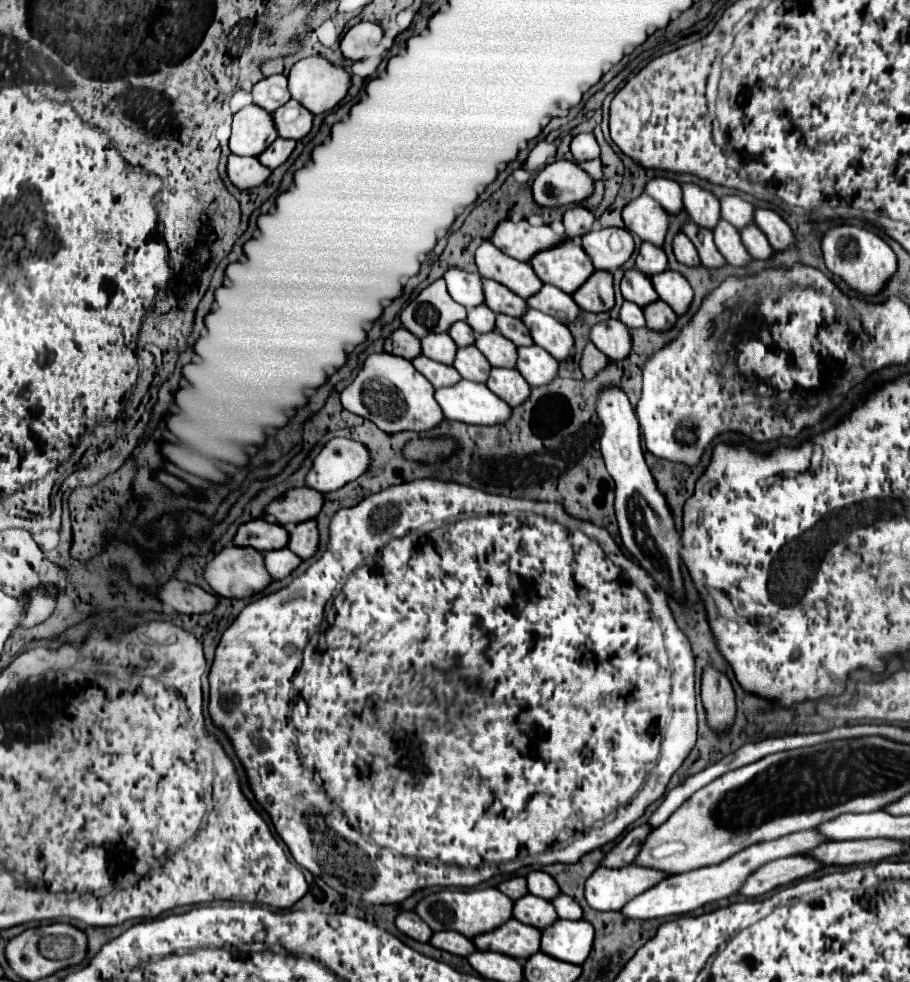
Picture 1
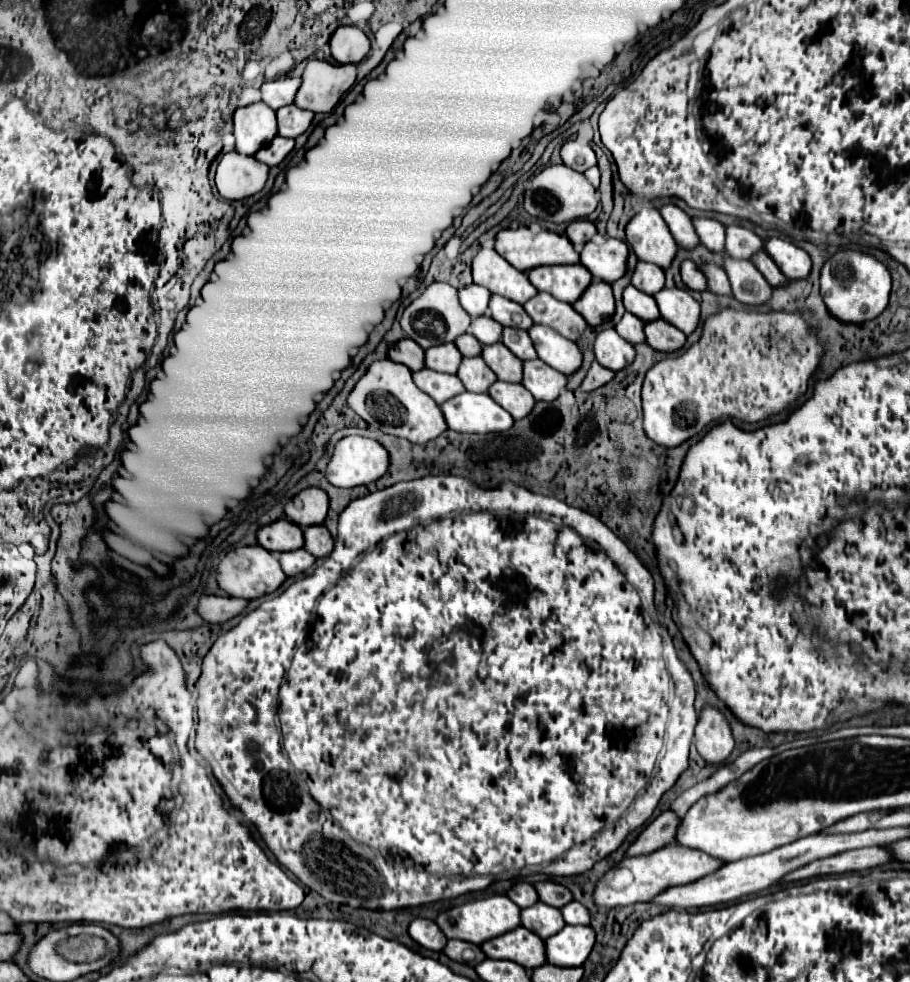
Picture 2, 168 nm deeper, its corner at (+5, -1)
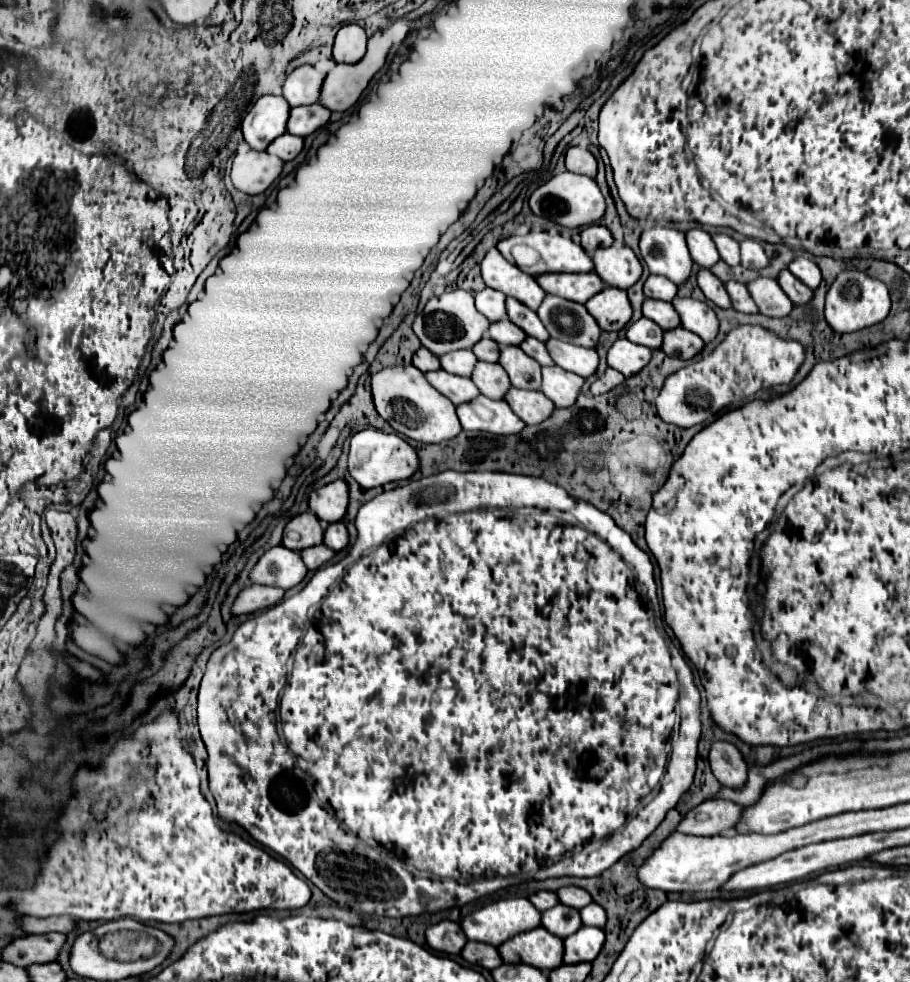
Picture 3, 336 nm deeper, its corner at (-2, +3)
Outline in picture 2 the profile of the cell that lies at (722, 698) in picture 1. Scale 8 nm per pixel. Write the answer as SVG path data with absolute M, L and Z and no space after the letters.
M713 707L703 709L695 729L695 745L709 765L721 765L731 755L735 741L721 711Z

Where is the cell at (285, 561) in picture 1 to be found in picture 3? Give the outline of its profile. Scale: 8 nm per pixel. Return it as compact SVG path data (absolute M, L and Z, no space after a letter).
M314 545L314 547L306 547L300 551L300 557L302 557L306 569L310 569L310 571L320 569L332 555L334 555L334 551L328 549L326 545Z

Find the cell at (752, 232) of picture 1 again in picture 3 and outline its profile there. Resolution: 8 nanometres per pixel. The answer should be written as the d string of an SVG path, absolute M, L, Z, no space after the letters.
M782 269L778 275L778 283L782 291L796 303L796 301L810 301L812 299L812 289L806 287L800 279L796 279L788 269Z

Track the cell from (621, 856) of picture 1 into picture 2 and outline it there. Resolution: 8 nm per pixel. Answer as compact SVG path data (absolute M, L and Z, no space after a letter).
M665 811L661 813L655 821L651 821L645 831L641 831L641 835L637 837L637 841L629 847L627 855L643 855L643 853L653 853L657 849L661 849L661 845L669 845L673 843L673 837L677 835L677 825L679 825L679 817L673 811Z

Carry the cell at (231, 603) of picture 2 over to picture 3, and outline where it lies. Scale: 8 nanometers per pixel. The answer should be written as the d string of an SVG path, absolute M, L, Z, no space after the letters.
M250 585L246 589L240 591L240 595L236 597L236 601L232 603L230 613L232 615L248 615L260 609L266 609L270 605L276 605L276 601L280 601L284 597L282 589L276 587L264 587L264 585Z

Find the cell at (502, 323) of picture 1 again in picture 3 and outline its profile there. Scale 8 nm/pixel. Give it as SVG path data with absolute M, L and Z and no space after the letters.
M526 337L526 339L520 343L520 349L522 349L526 355L534 357L540 365L554 365L554 361L550 359L550 355L548 355L548 351L546 351L546 345L544 345L542 341L536 341L534 337Z

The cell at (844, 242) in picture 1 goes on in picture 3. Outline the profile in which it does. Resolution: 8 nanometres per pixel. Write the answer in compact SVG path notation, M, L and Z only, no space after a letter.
M842 271L826 293L826 319L838 333L852 333L886 319L890 311L888 287L862 271Z

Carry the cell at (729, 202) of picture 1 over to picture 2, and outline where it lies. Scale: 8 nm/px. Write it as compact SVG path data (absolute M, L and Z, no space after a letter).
M737 225L727 227L727 245L729 257L745 257L751 259L753 253L759 253L763 249L763 241L751 231L751 229L741 229Z

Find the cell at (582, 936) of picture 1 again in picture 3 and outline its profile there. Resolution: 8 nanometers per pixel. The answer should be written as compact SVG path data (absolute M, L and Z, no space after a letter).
M582 925L574 935L564 939L564 963L594 961L604 945L604 931L600 927Z

